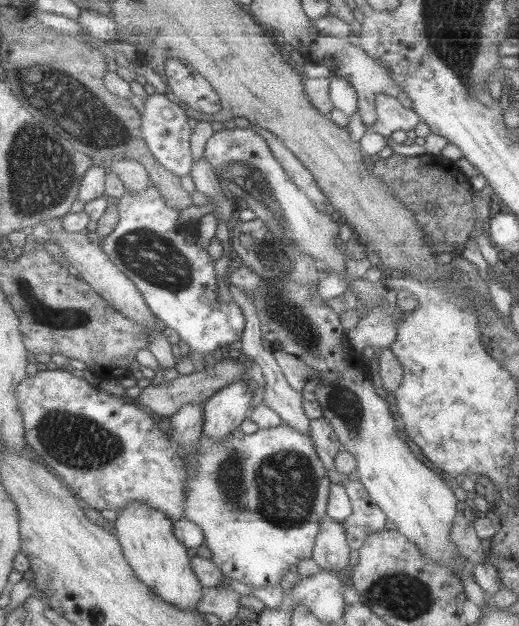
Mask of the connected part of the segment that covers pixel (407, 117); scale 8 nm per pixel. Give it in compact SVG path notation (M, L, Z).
M377 94L376 113L377 122L368 126L367 130L381 134L383 137L391 137L395 131L411 131L421 122L421 117L411 108L405 108L395 96Z

